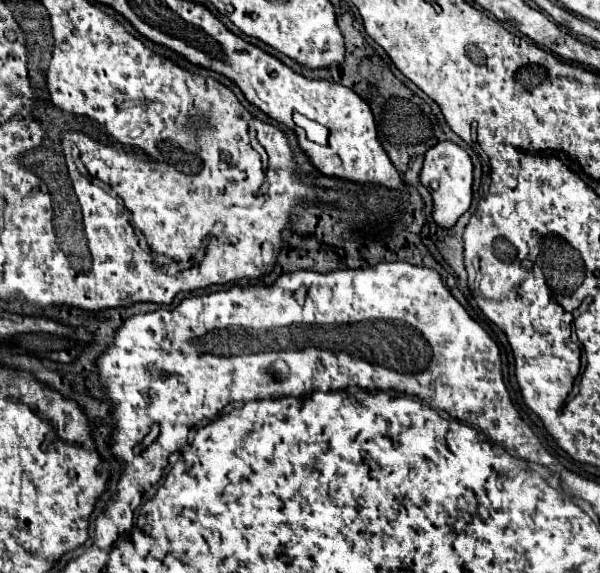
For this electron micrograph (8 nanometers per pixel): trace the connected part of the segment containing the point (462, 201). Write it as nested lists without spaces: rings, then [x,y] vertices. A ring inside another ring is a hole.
[[[441,141],[425,153],[421,183],[433,195],[433,219],[441,227],[453,227],[473,201],[473,163],[467,151],[451,141]]]

